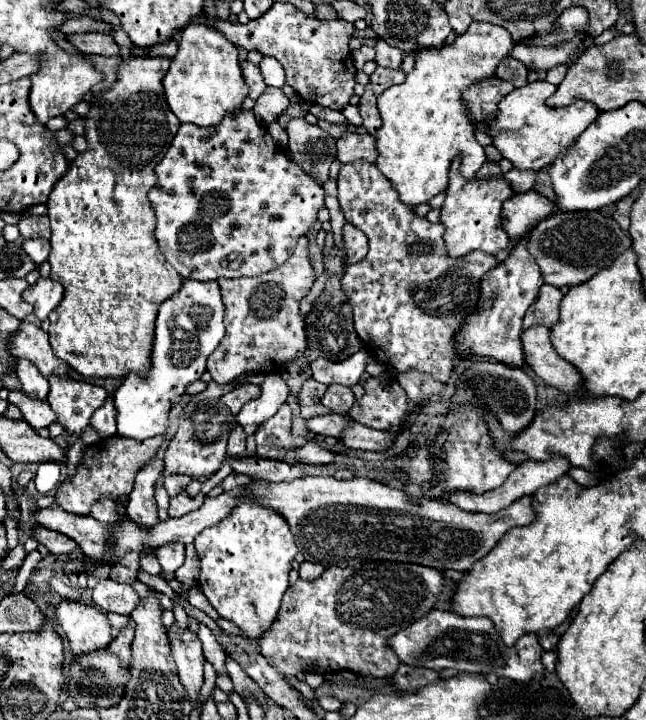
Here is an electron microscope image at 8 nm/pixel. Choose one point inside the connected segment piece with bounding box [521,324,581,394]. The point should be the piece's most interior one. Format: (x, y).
(537, 351)

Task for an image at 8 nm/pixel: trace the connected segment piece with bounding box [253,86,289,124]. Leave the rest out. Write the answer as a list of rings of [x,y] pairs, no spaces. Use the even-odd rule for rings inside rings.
[[[267,88],[263,94],[261,94],[261,98],[255,102],[255,108],[253,108],[253,112],[261,112],[261,116],[259,116],[259,120],[261,120],[261,124],[265,124],[265,118],[263,118],[263,114],[273,114],[273,112],[277,112],[277,118],[285,112],[285,108],[289,106],[289,98],[283,94],[283,90],[281,88]]]

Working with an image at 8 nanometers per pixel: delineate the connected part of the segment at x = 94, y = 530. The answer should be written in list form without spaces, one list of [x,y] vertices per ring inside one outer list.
[[[53,504],[49,508],[37,508],[33,518],[39,526],[75,540],[77,546],[89,556],[99,556],[99,552],[107,548],[107,544],[103,544],[103,532],[107,530],[107,524],[91,520],[91,516],[75,516]]]

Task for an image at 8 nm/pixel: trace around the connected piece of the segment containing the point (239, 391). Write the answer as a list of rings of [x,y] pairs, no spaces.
[[[243,384],[243,386],[237,386],[233,388],[231,392],[223,394],[221,396],[221,402],[231,410],[231,414],[239,414],[241,406],[253,398],[259,396],[259,386],[253,386],[253,384]]]

